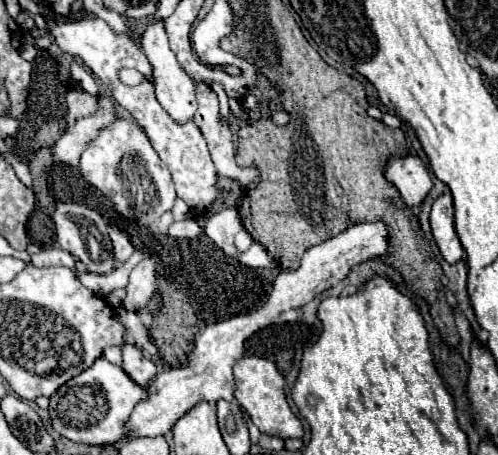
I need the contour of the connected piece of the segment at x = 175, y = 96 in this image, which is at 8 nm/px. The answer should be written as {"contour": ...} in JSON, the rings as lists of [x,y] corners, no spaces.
{"contour":[[[155,19],[151,25],[145,27],[143,35],[141,35],[141,47],[145,57],[149,59],[151,67],[153,67],[153,79],[155,79],[155,93],[157,93],[157,101],[161,103],[161,107],[179,123],[189,121],[195,115],[197,109],[197,97],[195,97],[195,81],[191,81],[191,77],[181,69],[181,65],[175,59],[175,53],[169,49],[169,41],[167,41],[167,33],[165,33],[165,21],[163,19]]]}

